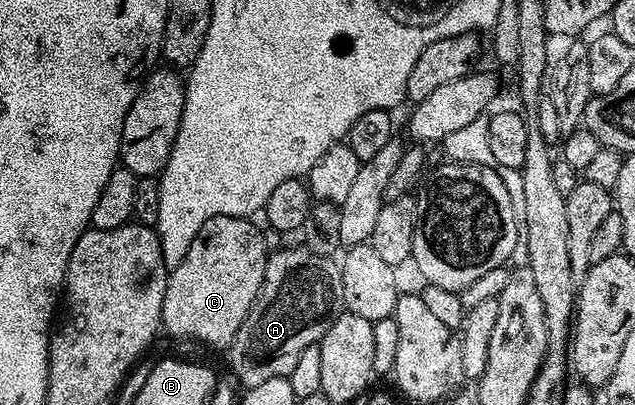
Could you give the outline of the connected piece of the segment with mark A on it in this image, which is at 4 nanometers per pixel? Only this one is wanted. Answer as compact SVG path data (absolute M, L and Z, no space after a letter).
M287 245L267 257L258 299L252 304L244 324L240 324L240 332L236 332L229 344L230 366L235 376L243 382L243 387L249 388L264 384L264 380L289 376L292 368L296 368L296 360L300 360L304 348L318 345L328 328L332 328L335 318L343 313L344 284L339 263L333 257L307 250L305 245L297 245Z

